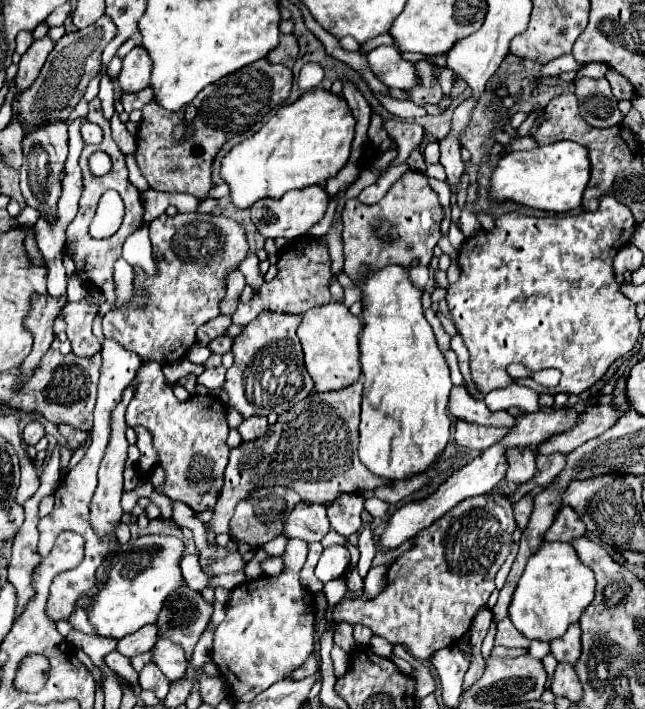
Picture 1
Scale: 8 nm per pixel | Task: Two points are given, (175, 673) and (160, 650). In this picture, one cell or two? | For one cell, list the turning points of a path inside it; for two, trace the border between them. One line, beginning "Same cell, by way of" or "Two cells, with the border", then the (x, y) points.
Same cell, by way of (163, 662)

